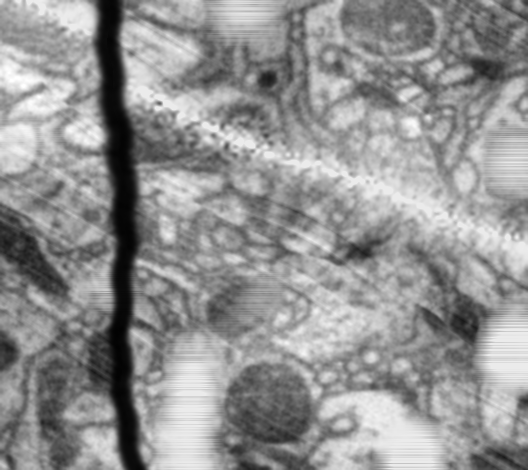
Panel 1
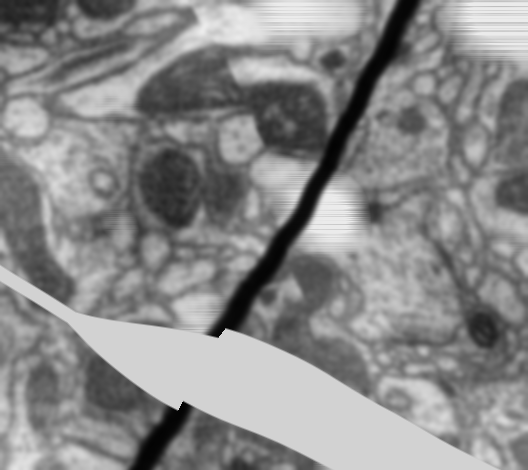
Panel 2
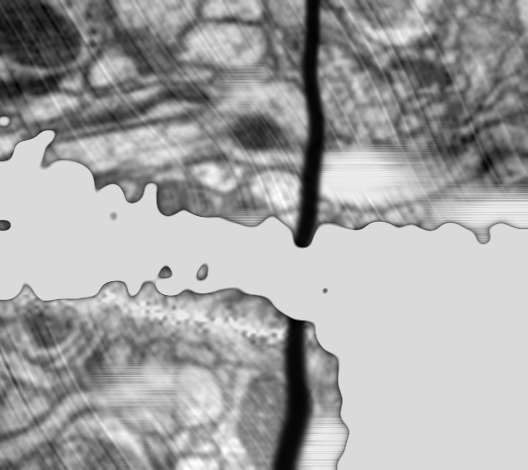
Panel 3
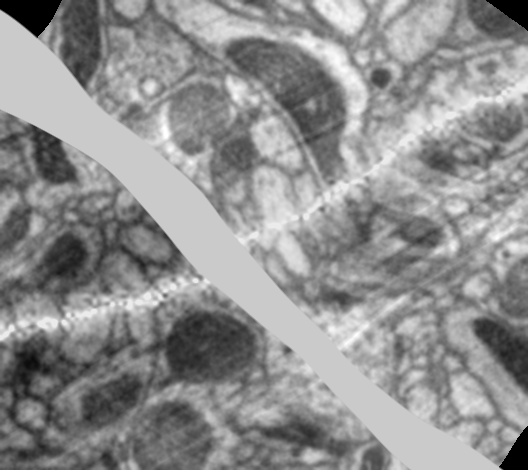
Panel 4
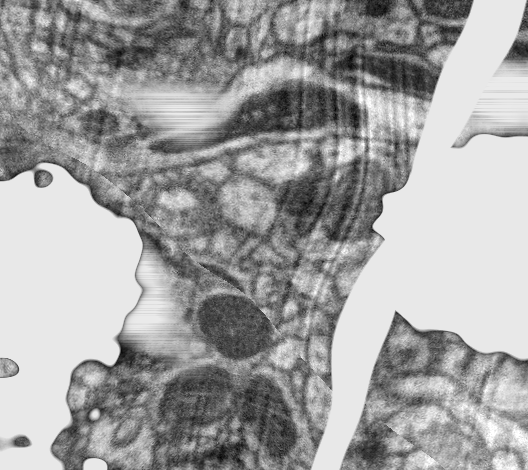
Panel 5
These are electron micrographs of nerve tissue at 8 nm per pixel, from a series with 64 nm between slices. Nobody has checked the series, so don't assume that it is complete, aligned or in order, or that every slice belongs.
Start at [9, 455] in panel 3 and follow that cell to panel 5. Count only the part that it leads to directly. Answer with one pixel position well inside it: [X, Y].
[497, 432]

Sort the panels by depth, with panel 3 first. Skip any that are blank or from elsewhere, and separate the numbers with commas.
3, 5, 4, 2, 1

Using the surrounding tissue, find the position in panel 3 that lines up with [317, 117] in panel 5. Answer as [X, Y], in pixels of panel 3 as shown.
[235, 142]

